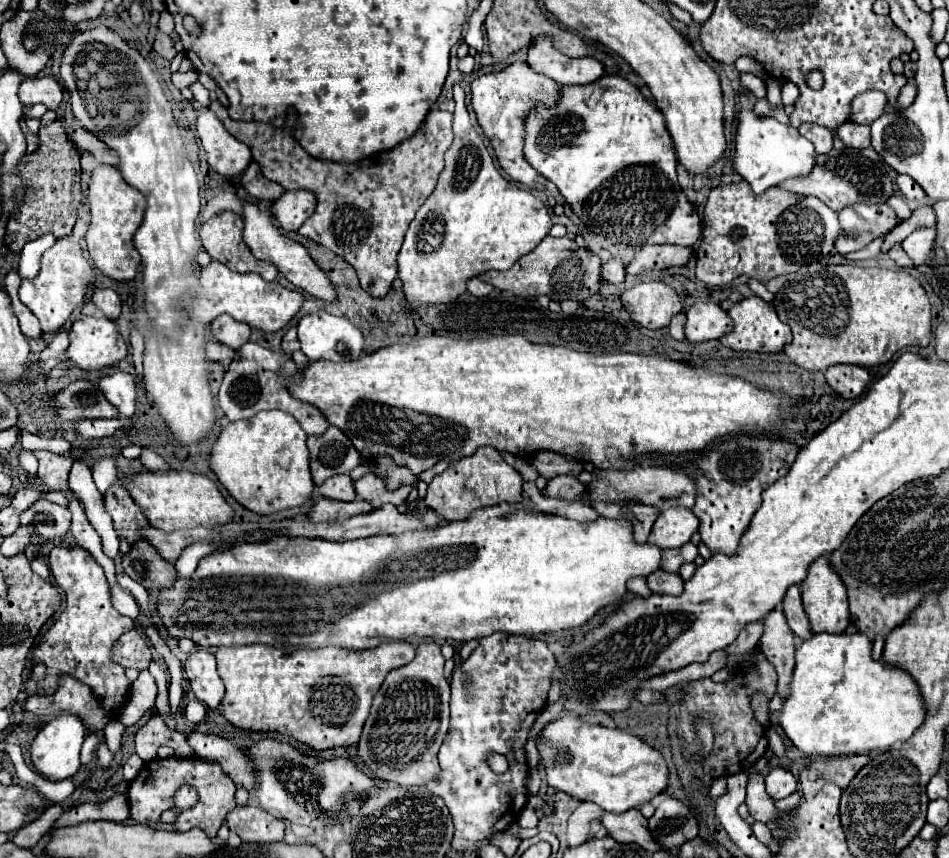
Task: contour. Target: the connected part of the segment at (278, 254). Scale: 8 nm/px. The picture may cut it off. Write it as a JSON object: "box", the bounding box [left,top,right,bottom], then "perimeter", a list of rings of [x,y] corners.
{"box":[243,204,337,304],"perimeter":[[[245,204],[245,230],[243,230],[243,240],[245,240],[245,244],[251,248],[251,252],[259,260],[265,260],[265,262],[275,264],[279,268],[279,272],[285,274],[285,278],[293,286],[309,292],[311,296],[315,296],[319,300],[333,302],[333,304],[337,302],[337,292],[335,292],[335,286],[329,280],[329,276],[313,262],[313,258],[309,256],[309,252],[299,242],[295,242],[295,240],[279,234],[279,230],[271,222],[269,210],[263,212],[255,204]]]}

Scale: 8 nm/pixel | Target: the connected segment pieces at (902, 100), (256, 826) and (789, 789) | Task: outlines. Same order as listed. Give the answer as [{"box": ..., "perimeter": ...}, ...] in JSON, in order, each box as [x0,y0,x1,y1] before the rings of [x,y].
[{"box":[899,82,917,110],"perimeter":[[[907,82],[907,84],[901,88],[901,92],[899,92],[899,108],[903,110],[903,108],[911,106],[913,100],[915,100],[915,96],[917,96],[917,86],[911,84],[911,82]]]},{"box":[227,806,285,842],"perimeter":[[[237,806],[227,814],[227,826],[243,842],[281,842],[285,822],[263,808]]]},{"box":[765,766,797,800],"perimeter":[[[777,766],[765,776],[765,788],[773,800],[781,800],[797,790],[797,780],[789,770]]]}]

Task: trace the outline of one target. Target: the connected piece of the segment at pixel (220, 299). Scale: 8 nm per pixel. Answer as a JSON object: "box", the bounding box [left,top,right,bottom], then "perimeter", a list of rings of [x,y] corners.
{"box":[189,260,303,332],"perimeter":[[[211,260],[209,266],[201,268],[199,276],[199,294],[197,302],[191,306],[189,316],[195,318],[199,324],[211,324],[219,314],[231,314],[235,320],[245,322],[253,328],[265,332],[281,330],[301,308],[303,296],[299,292],[283,288],[279,282],[265,282],[259,274],[237,274],[229,270],[225,264]]]}

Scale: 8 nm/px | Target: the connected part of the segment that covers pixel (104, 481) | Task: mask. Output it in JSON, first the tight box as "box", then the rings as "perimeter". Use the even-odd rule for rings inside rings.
{"box":[93,458,117,496],"perimeter":[[[101,458],[93,466],[93,480],[99,488],[99,492],[105,496],[109,486],[117,482],[117,470],[115,470],[115,458]]]}

